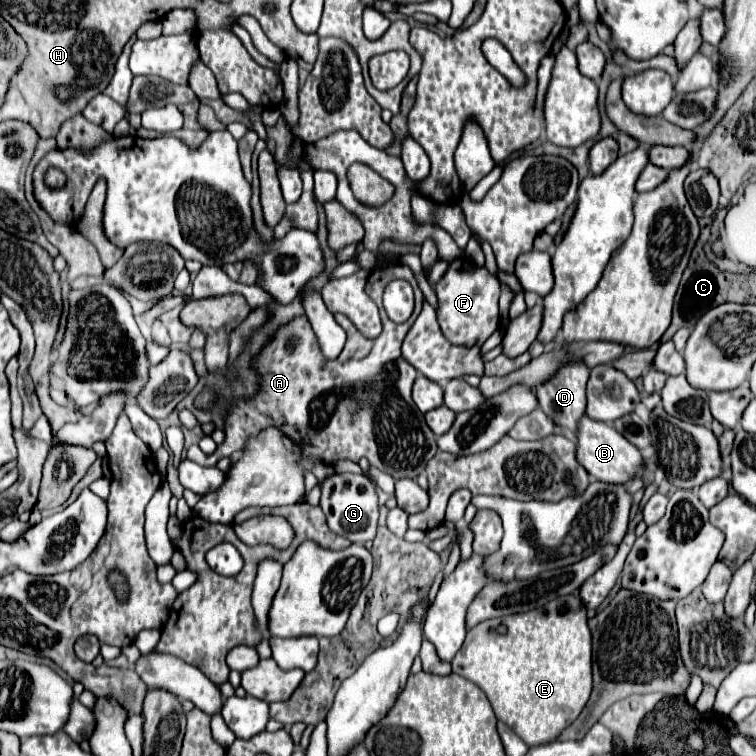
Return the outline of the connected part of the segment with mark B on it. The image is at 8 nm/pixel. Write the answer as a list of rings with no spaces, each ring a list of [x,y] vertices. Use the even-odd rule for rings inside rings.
[[[583,416],[579,420],[577,452],[575,454],[577,454],[577,462],[583,464],[587,474],[599,482],[625,484],[643,468],[643,458],[641,458],[639,450],[627,438],[623,438],[613,426],[607,426],[603,422],[595,422],[587,416]]]

